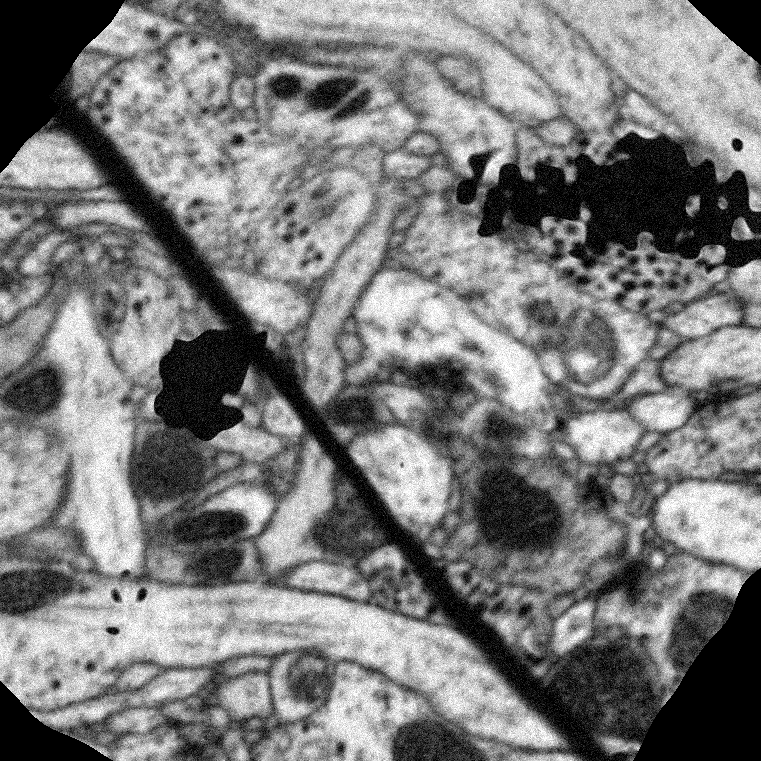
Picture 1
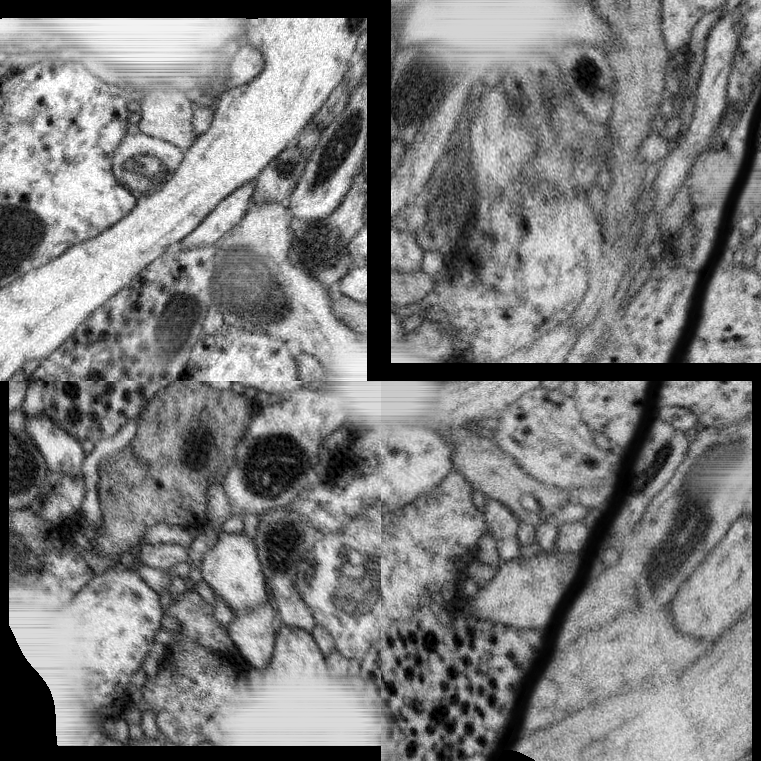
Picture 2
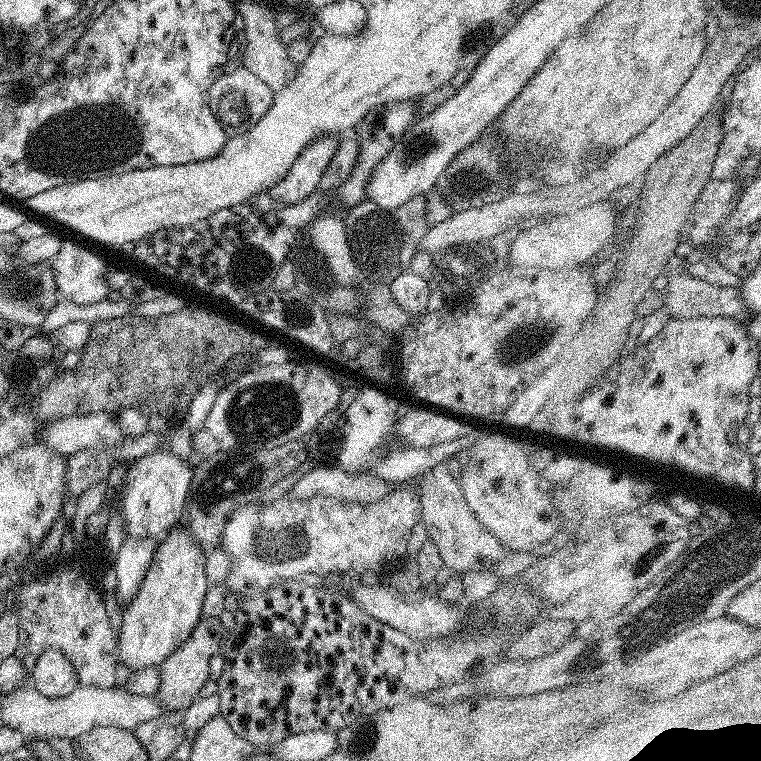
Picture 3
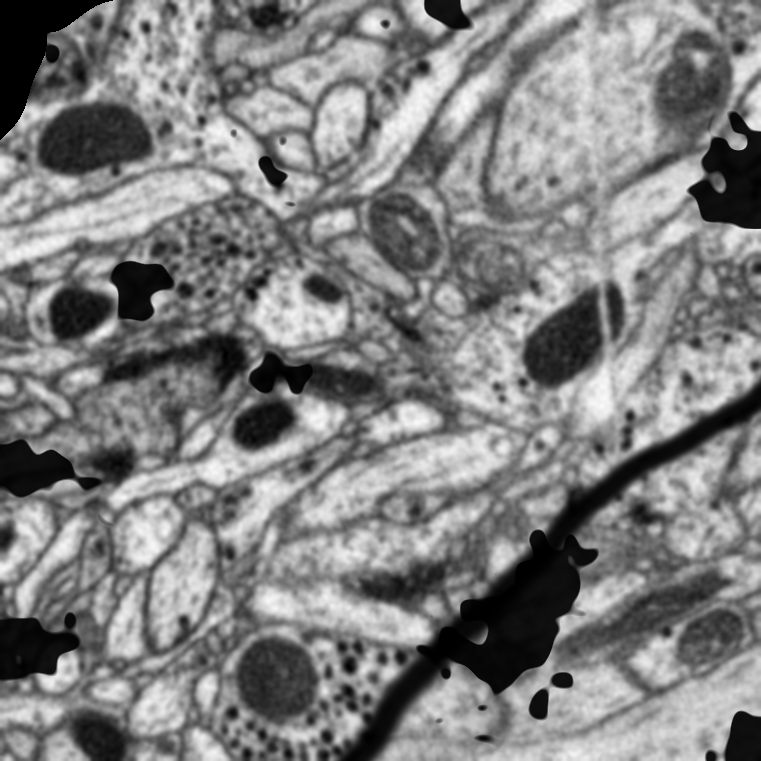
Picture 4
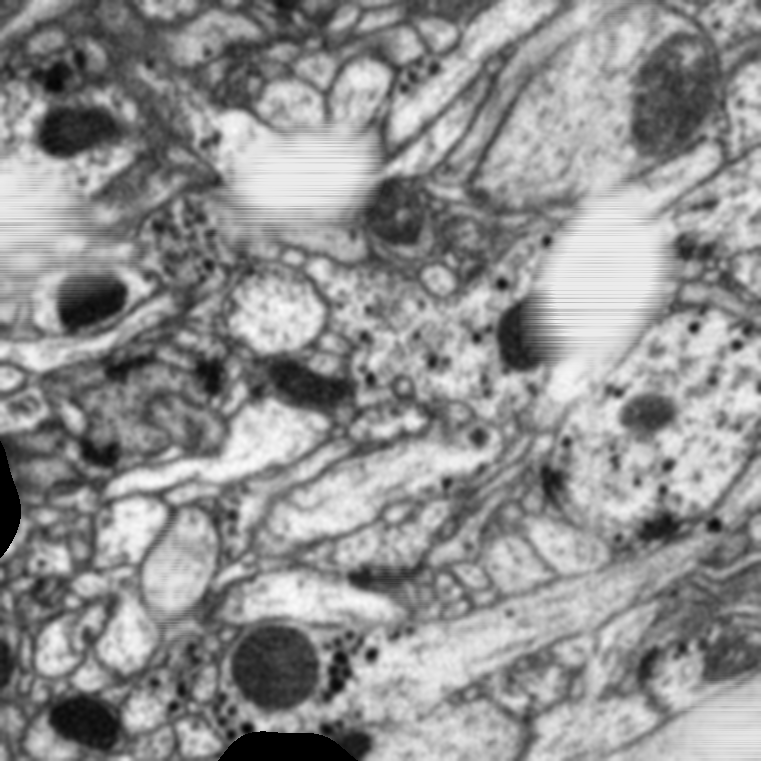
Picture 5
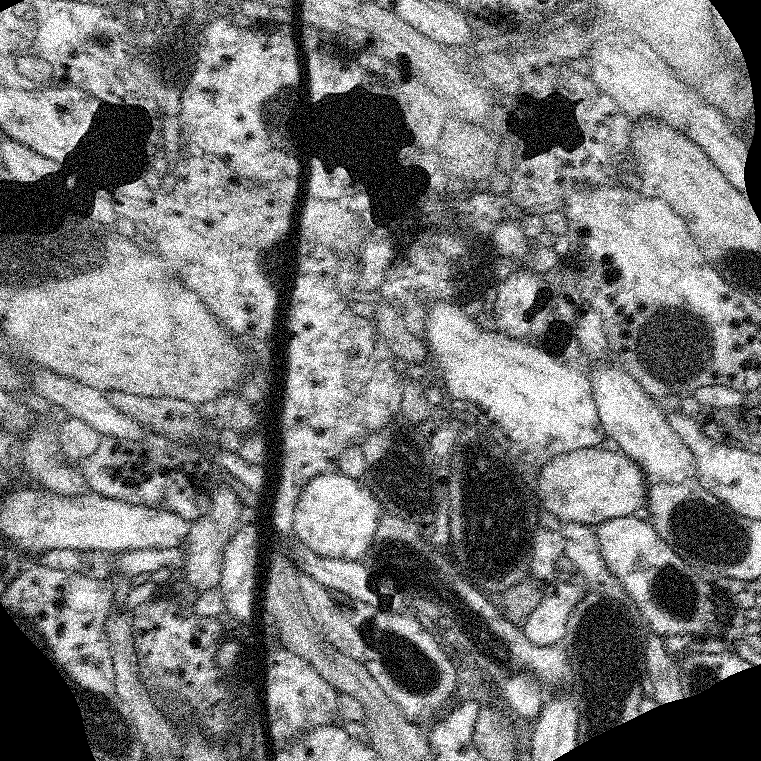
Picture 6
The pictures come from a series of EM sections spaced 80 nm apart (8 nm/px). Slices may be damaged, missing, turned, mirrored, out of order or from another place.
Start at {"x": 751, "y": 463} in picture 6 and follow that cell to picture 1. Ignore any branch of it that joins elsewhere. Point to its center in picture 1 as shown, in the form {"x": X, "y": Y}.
{"x": 663, "y": 411}

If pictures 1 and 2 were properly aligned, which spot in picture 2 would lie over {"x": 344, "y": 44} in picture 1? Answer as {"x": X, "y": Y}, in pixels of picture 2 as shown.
{"x": 667, "y": 505}

